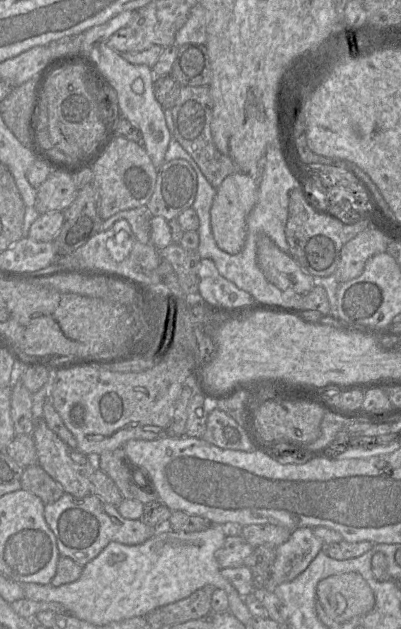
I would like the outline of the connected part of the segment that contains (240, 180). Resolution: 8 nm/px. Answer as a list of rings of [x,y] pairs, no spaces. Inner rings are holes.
[[[236,172],[224,178],[216,188],[210,209],[210,225],[217,246],[224,252],[235,255],[244,247],[247,235],[247,217],[257,201],[257,179]]]

